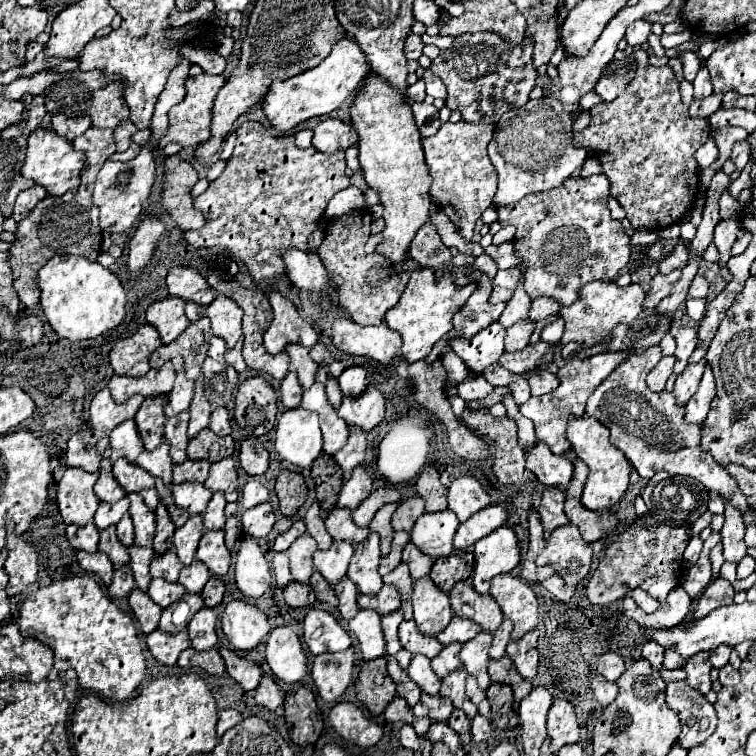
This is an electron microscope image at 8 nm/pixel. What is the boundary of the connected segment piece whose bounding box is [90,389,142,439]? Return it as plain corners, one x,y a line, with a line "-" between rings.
100,389
90,405
90,425
92,425
92,435
96,439
106,437
112,433
112,429
116,425
120,425
122,421
130,419
136,415
138,407
142,405
142,395
134,395
130,397
126,403
116,403
108,389

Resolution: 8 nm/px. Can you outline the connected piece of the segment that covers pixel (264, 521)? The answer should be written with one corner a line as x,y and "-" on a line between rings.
260,503
242,513
242,527
250,537
266,537
274,525
274,513
270,503

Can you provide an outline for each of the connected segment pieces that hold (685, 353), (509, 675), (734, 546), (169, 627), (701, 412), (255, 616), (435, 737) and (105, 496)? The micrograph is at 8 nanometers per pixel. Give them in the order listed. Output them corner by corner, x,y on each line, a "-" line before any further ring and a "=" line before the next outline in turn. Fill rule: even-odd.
680,327
674,335
678,347
676,347
676,365
674,365
674,373
682,373
684,367
688,365
688,357
692,355
692,351
696,349
696,329
694,327
=
504,655
502,659
492,659
488,665
488,675
494,683
506,683
510,687
516,687
522,681
518,671
514,671
514,665
510,663
508,655
=
726,503
726,521
724,527
720,531
722,535
722,545
724,545
724,559
730,563
740,563
742,557
748,555
748,547
744,545
744,521
742,521
742,513
736,507
728,507
=
172,605
170,607
166,607
164,609
164,613
162,613
162,619
160,619
160,625
158,625
162,631
166,631
166,633
178,633
182,627
176,627
174,623
172,623
=
706,365
706,371
702,375
702,381
700,381
700,387
698,391
694,393
694,397
686,403
686,415
684,415
684,421
686,423
702,423
710,411
710,403
714,399
716,391
714,391
714,375
712,375
712,369
710,365
=
232,599
222,615
222,631
236,649
252,649
270,633
270,625
256,605
=
434,721
426,733
426,737
436,743
436,741
446,741
446,745
452,749
452,753
456,753
458,745
460,745
460,739
458,735
452,731
452,727
448,727
448,723
440,723
440,721
=
108,457
102,459
102,467
98,471
98,481
94,485
94,493
98,495
98,499
102,501
118,501
126,495
126,491
122,489
120,483
116,483
114,473
112,473
112,463

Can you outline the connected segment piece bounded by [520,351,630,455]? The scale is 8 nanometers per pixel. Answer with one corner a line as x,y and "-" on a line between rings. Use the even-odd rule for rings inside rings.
602,351
602,353
592,355
588,359
572,357
572,361
566,363
558,371
560,385
558,385
556,391
546,393
546,395
540,395
540,397
530,397
524,405
520,405
520,413
524,417
532,419
534,425
536,425
536,441
546,443
554,455
568,453
570,451
570,443
566,441
566,435
564,435
566,433
566,419
568,419
568,415
582,417
584,415
584,407
586,407
586,399
628,357
630,357
628,351

